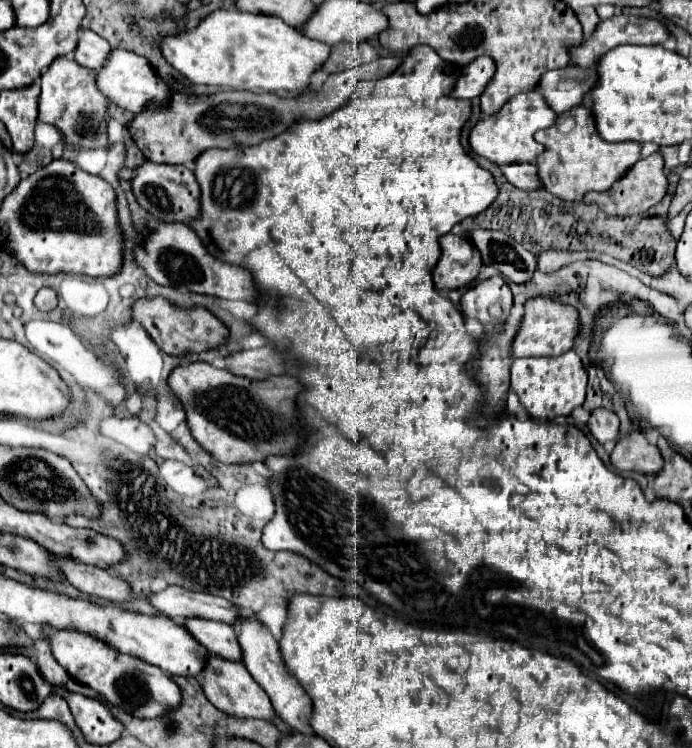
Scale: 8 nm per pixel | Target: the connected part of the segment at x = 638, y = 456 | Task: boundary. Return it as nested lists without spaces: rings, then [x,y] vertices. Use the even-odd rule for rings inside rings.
[[[632,430],[624,438],[618,438],[610,462],[616,470],[634,470],[644,476],[656,476],[664,468],[660,450],[646,440],[642,430]]]

